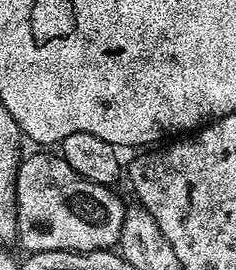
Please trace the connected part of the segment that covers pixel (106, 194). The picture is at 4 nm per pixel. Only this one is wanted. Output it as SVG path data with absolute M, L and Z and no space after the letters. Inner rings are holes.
M33 151L17 168L17 241L26 254L66 249L72 253L86 253L96 249L112 250L120 242L125 218L124 200L120 201L110 186L88 181L64 161L49 151Z

